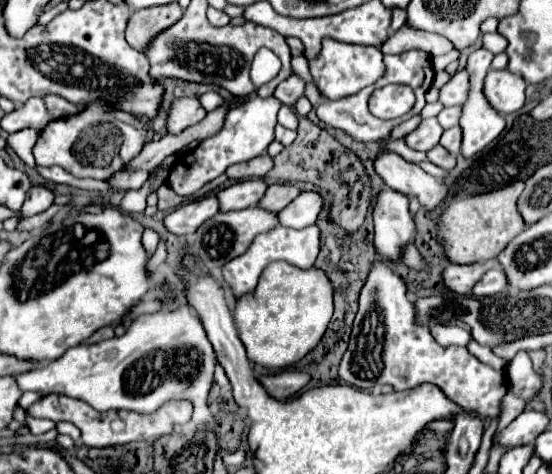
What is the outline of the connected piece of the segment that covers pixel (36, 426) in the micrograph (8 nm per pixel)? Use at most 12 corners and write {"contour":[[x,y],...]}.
{"contour":[[26,412],[32,434],[44,434],[54,428],[50,420],[36,420]]}

